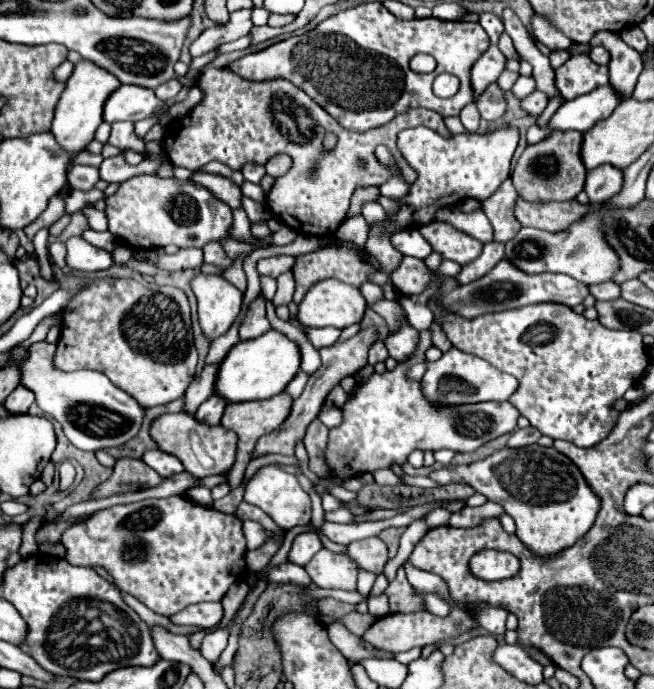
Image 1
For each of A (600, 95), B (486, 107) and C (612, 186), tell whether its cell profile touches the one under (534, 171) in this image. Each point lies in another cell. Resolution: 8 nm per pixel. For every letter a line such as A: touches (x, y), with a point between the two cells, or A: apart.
A: touches (556, 133)
B: apart
C: touches (584, 180)

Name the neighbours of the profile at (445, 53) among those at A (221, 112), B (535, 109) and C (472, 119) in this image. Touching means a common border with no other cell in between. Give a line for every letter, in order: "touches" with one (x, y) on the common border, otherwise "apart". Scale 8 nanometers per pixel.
A: touches (305, 93)
B: apart
C: touches (463, 107)

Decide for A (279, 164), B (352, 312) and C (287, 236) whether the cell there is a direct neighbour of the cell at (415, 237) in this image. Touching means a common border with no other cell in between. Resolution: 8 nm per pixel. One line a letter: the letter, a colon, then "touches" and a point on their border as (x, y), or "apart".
A: apart
B: apart
C: apart

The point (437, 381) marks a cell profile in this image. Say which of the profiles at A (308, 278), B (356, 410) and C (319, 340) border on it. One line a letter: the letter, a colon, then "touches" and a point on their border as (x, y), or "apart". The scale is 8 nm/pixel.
A: apart
B: touches (456, 404)
C: apart

